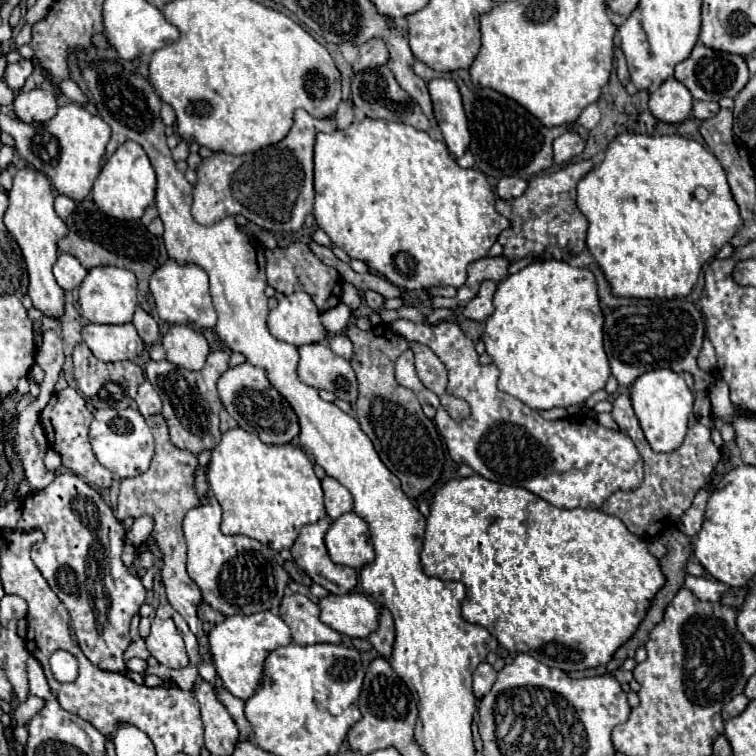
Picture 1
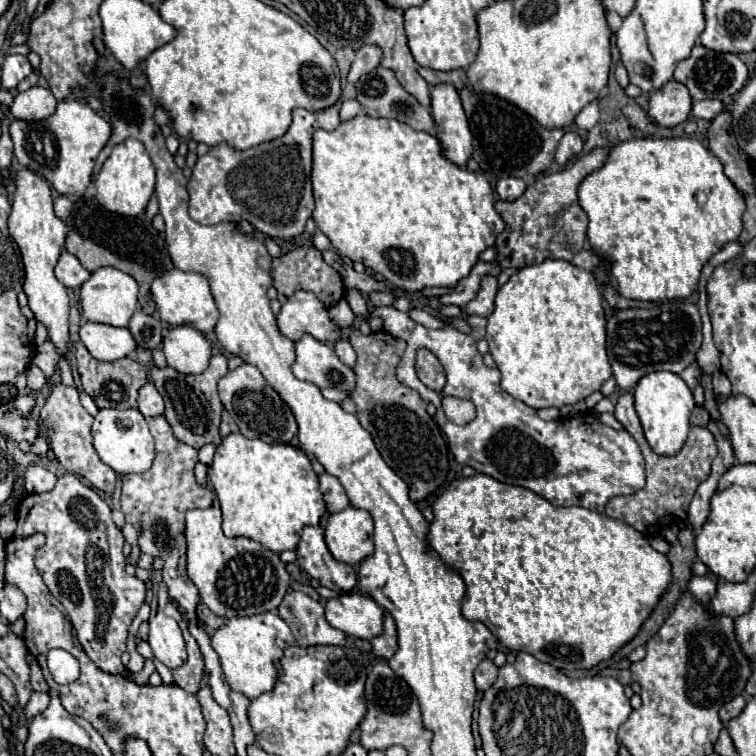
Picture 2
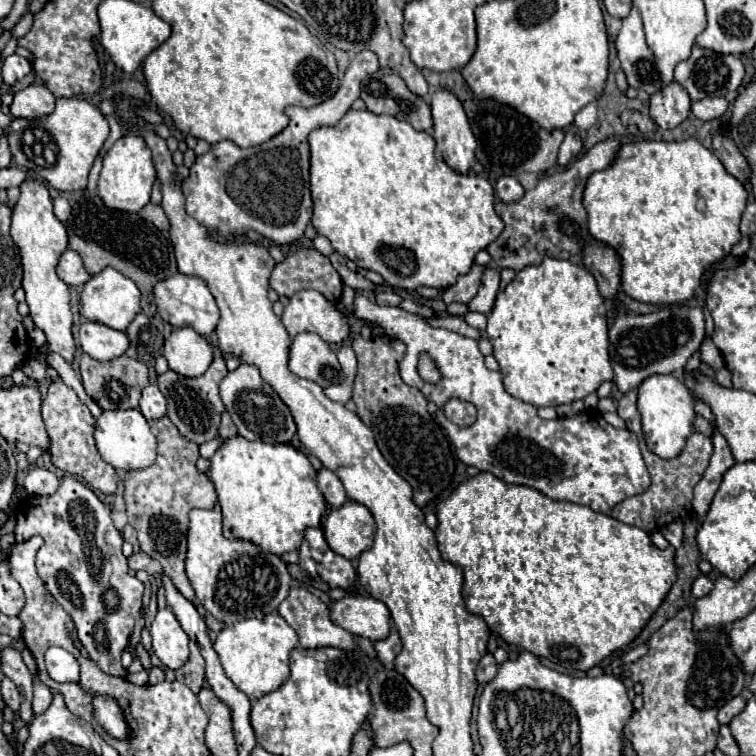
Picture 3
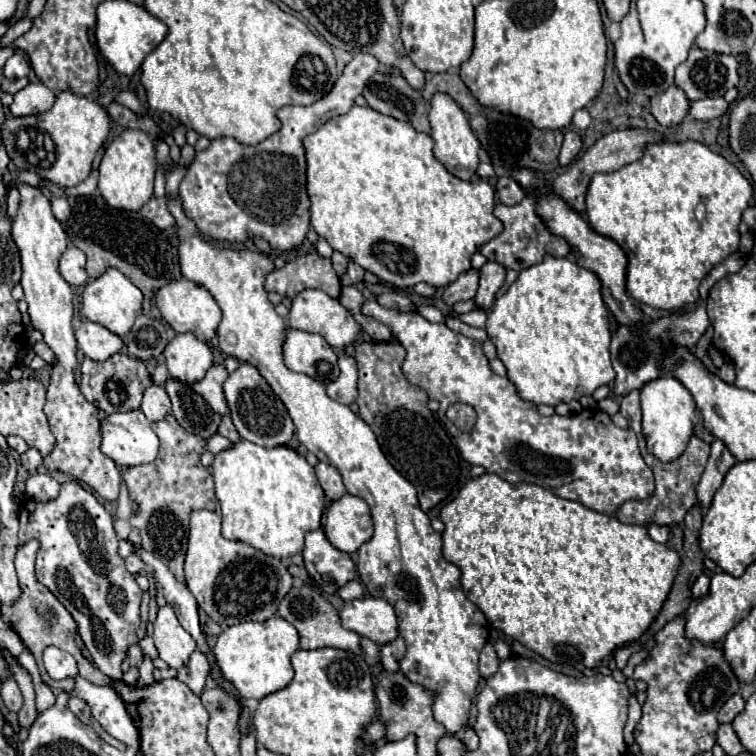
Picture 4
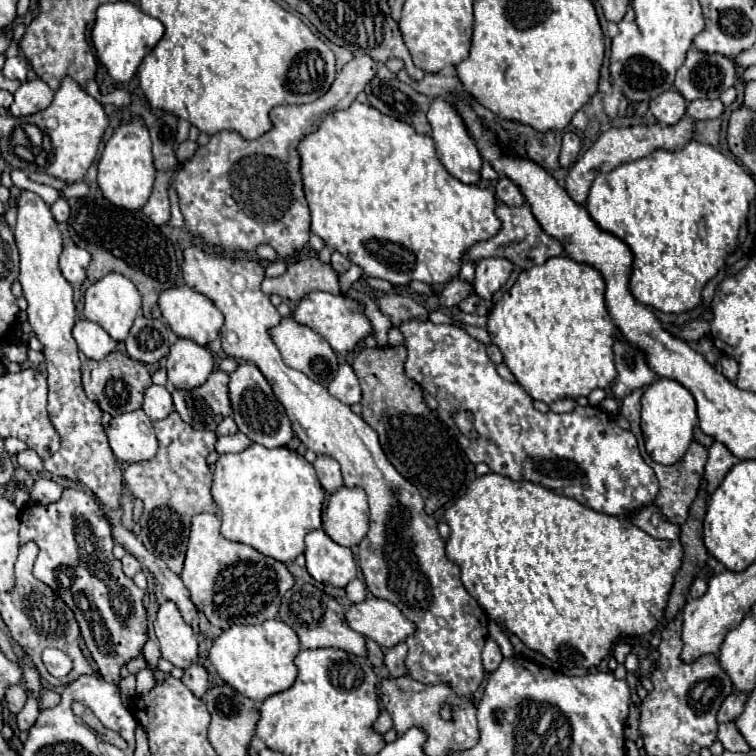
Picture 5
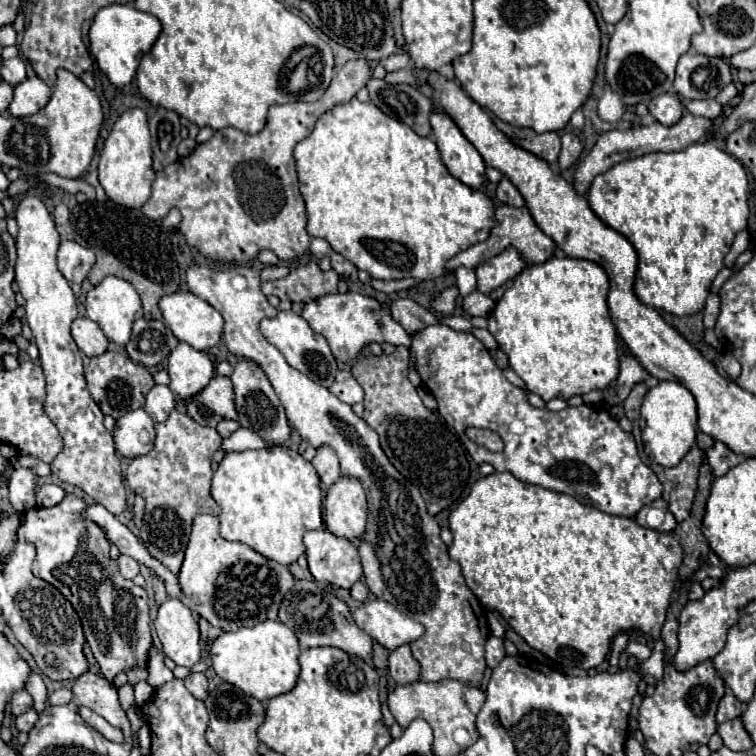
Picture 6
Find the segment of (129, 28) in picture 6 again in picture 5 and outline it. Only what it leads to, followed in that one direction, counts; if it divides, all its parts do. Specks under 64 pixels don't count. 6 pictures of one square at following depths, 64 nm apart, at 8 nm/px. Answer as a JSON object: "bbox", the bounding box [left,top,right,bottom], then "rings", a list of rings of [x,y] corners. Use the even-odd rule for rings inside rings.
{"bbox":[92,2,164,82],"rings":[[[132,2],[102,4],[98,8],[96,24],[92,28],[92,42],[94,42],[96,54],[100,62],[108,68],[110,76],[118,82],[128,82],[136,74],[144,56],[152,52],[152,48],[160,42],[162,36],[164,36],[164,24],[158,18],[152,18],[146,12],[142,12]]]}

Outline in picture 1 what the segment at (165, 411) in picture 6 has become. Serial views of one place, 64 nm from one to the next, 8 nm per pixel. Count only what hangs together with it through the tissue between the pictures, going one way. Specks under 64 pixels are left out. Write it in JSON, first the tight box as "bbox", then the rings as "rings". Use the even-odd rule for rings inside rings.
{"bbox":[136,380,162,418],"rings":[[[148,380],[140,384],[138,394],[136,394],[136,404],[138,404],[138,410],[144,418],[148,418],[150,414],[160,414],[160,410],[162,410],[160,396],[156,394],[156,390],[152,388],[152,384]]]}

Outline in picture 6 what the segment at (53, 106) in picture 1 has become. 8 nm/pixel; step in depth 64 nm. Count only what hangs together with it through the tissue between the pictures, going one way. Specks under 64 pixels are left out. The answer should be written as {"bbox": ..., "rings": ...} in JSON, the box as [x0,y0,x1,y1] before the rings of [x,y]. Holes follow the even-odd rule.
{"bbox":[8,78,52,118],"rings":[[[28,78],[26,82],[14,88],[14,100],[8,112],[18,118],[36,114],[38,110],[42,110],[48,104],[50,96],[52,96],[52,90],[46,82],[42,82],[40,78]]]}

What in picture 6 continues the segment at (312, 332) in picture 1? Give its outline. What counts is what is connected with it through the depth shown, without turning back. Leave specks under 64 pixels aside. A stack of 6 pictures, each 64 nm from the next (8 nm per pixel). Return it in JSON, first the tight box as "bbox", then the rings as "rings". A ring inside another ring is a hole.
{"bbox":[302,292,410,364],"rings":[[[346,292],[346,294],[320,296],[320,298],[304,304],[302,318],[310,324],[310,328],[314,332],[322,334],[328,340],[336,360],[344,362],[344,364],[354,360],[360,354],[360,350],[370,342],[378,342],[378,344],[390,342],[394,346],[406,346],[406,348],[410,346],[410,336],[406,334],[406,330],[400,324],[396,324],[390,318],[388,310],[384,310],[378,300],[366,298],[362,294]]]}

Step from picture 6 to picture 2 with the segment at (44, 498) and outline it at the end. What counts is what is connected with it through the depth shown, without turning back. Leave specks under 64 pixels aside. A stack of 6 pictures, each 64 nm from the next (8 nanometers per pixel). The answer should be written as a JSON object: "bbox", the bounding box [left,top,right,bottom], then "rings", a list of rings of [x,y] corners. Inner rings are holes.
{"bbox":[24,464,56,494],"rings":[[[30,464],[26,468],[26,474],[24,474],[24,480],[26,480],[26,490],[32,494],[32,492],[48,492],[54,488],[56,484],[56,476],[52,472],[48,472],[42,464]]]}

